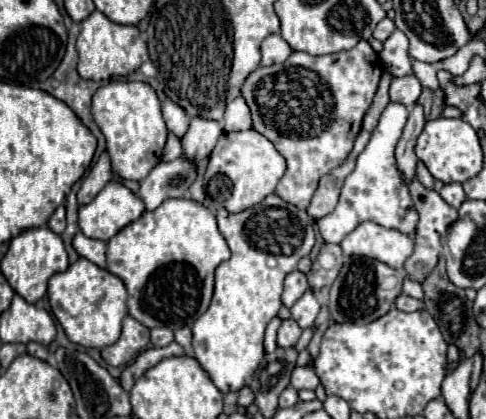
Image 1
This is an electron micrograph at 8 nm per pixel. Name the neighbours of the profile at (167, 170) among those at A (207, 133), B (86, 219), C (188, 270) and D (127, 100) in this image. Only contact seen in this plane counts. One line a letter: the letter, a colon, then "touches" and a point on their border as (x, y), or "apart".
A: touches (190, 159)
B: touches (141, 199)
C: touches (165, 200)
D: touches (151, 170)

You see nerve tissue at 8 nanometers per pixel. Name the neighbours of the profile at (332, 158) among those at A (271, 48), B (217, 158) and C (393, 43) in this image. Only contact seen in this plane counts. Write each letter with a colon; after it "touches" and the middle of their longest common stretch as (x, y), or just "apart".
A: touches (277, 63)
B: touches (277, 151)
C: touches (380, 61)

